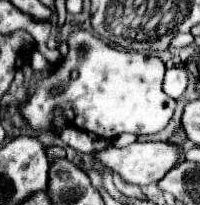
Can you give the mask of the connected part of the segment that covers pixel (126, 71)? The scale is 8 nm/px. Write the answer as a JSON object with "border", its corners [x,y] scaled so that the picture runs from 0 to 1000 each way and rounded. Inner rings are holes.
{"border":[[[380,151],[340,180],[340,259],[220,385],[180,395],[180,444],[100,502],[110,580],[170,639],[260,639],[280,590],[280,532],[310,541],[320,600],[350,620],[470,649],[490,678],[570,688],[610,649],[770,659],[810,639],[870,561],[880,493],[810,434],[820,307],[780,268],[720,268],[690,249],[590,249],[440,151]],[[360,337],[390,337],[390,385],[360,395],[350,444],[290,473],[250,473],[270,415],[340,395]]]}

